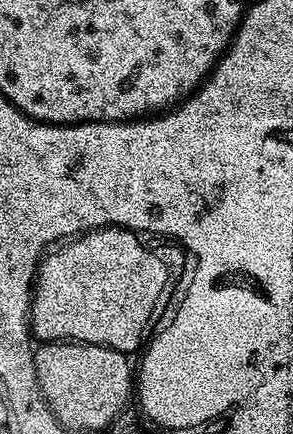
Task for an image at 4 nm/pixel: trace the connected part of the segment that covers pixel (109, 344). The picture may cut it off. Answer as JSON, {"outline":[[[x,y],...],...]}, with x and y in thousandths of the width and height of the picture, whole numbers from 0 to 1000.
{"outline":[[[362,521],[355,525],[324,525],[311,535],[283,535],[273,544],[246,546],[232,558],[184,569],[177,578],[143,597],[106,675],[106,717],[99,721],[99,753],[109,772],[123,776],[130,786],[334,793],[355,802],[386,802],[399,811],[430,816],[451,813],[447,806],[471,797],[481,783],[478,760],[481,747],[488,747],[488,733],[468,721],[468,627],[536,627],[536,622],[522,622],[529,608],[515,604],[515,590],[495,585],[512,565],[498,560],[498,555],[481,555],[478,548],[485,551],[485,546],[471,541],[464,532],[447,530],[447,535],[437,535],[433,528],[440,525],[427,521]]]}

